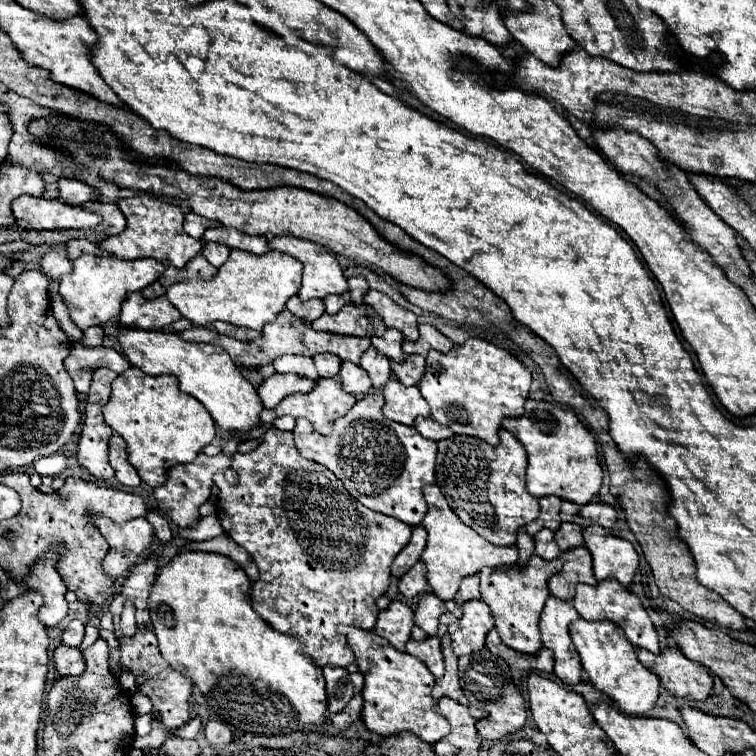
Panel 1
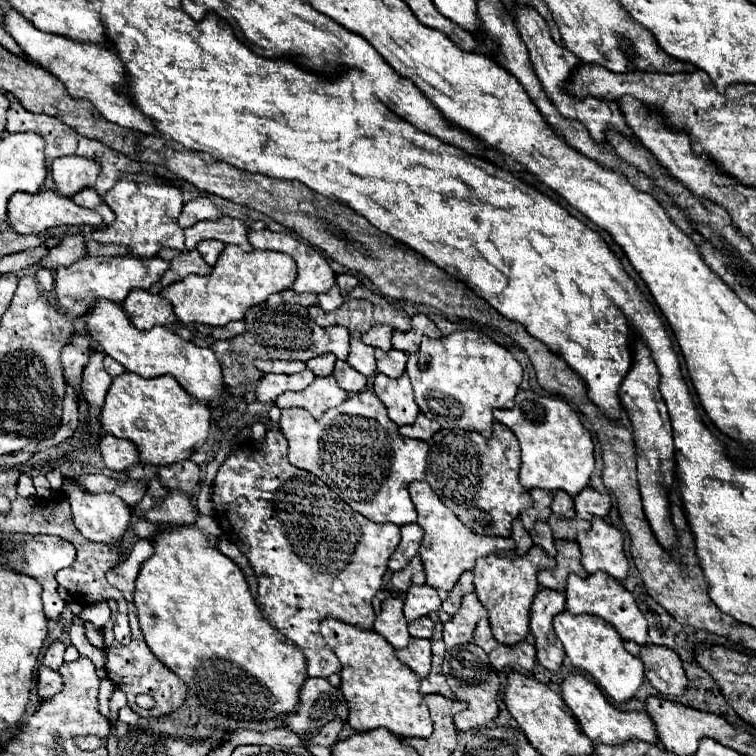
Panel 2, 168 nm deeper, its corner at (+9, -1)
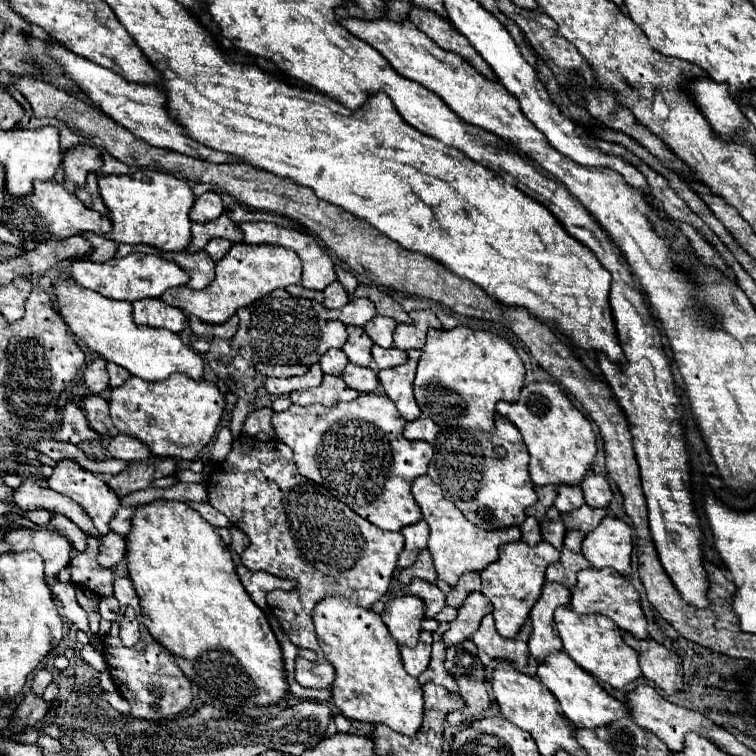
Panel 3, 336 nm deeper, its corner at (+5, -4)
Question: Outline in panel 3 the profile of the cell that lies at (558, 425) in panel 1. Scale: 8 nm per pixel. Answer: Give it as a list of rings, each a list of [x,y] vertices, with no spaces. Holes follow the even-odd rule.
[[[528,383],[516,403],[498,403],[498,413],[508,417],[522,433],[530,451],[530,479],[534,485],[578,485],[590,469],[596,455],[596,439],[590,421],[574,409],[572,401],[556,383]]]

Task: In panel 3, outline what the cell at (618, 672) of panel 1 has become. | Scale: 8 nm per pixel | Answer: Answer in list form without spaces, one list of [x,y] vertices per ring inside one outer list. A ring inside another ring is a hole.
[[[558,607],[554,613],[556,629],[564,643],[564,651],[572,657],[572,661],[588,671],[602,683],[612,685],[614,689],[624,689],[632,681],[640,677],[640,665],[636,659],[636,651],[628,647],[622,639],[620,627],[614,621],[600,615],[576,615],[570,607]]]

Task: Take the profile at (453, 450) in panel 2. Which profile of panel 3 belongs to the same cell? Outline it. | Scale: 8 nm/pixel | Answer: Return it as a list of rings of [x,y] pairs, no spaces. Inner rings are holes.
[[[496,419],[494,431],[480,429],[442,429],[434,439],[434,457],[428,465],[428,477],[438,483],[446,495],[480,529],[520,525],[526,519],[524,509],[538,501],[528,475],[528,449],[514,423]]]

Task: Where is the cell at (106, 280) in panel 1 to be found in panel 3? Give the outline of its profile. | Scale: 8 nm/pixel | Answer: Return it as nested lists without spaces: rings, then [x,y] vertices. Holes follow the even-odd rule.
[[[130,253],[122,259],[114,257],[106,263],[96,263],[90,259],[78,259],[72,263],[70,277],[78,285],[92,289],[92,291],[96,291],[108,299],[124,299],[124,301],[138,301],[138,299],[146,299],[146,297],[156,299],[166,289],[188,283],[188,273],[180,265],[176,265],[168,259],[162,259],[158,255],[144,255],[144,253]]]

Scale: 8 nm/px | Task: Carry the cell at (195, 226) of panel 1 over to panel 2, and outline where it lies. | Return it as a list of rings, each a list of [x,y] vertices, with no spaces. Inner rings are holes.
[[[200,198],[200,200],[192,200],[192,202],[186,202],[184,204],[182,214],[178,216],[178,224],[180,224],[180,228],[190,228],[196,222],[202,222],[202,220],[218,220],[220,216],[222,214],[218,212],[218,208],[210,200]]]

